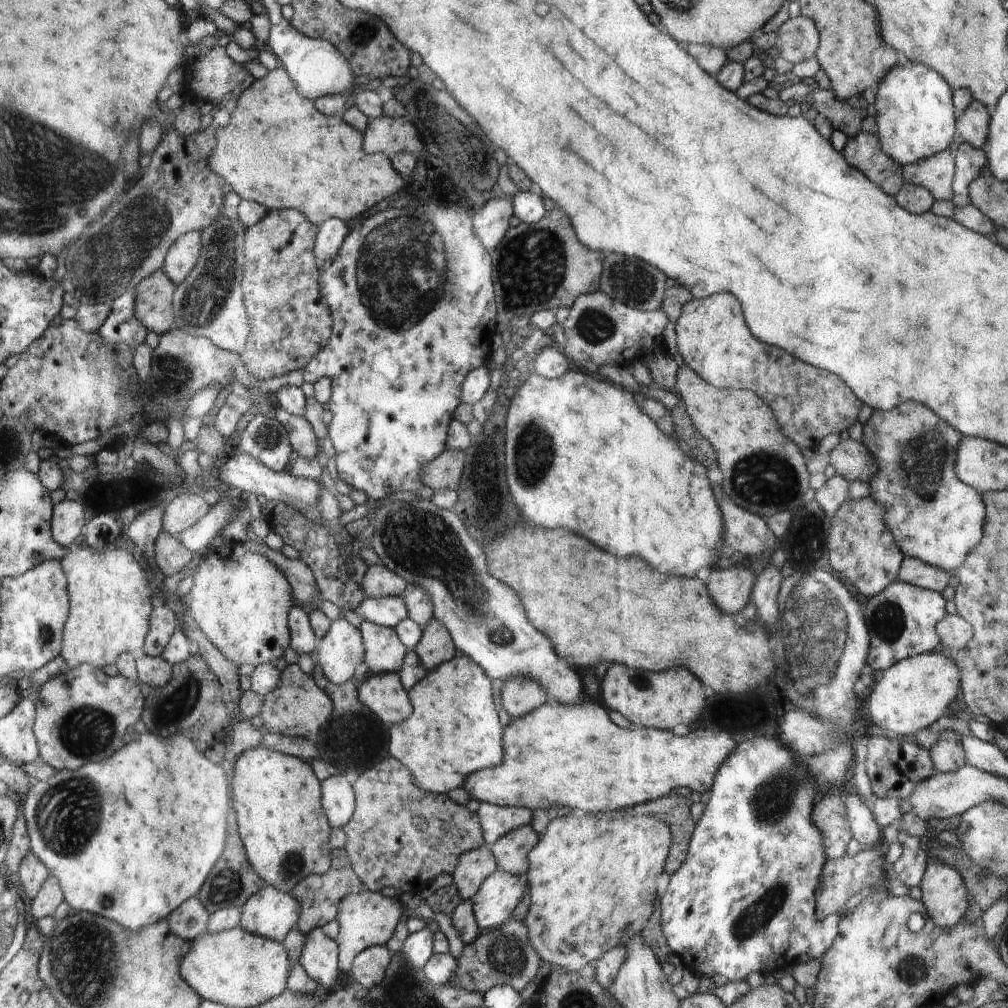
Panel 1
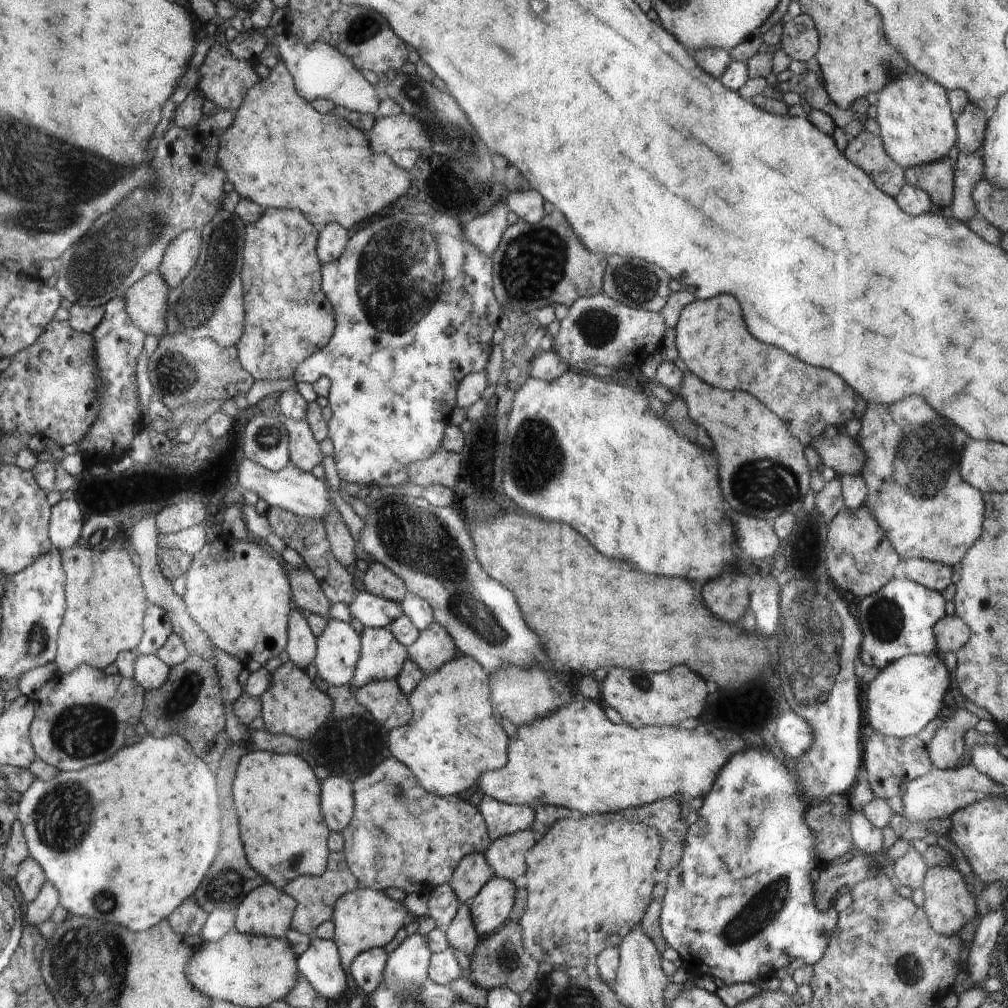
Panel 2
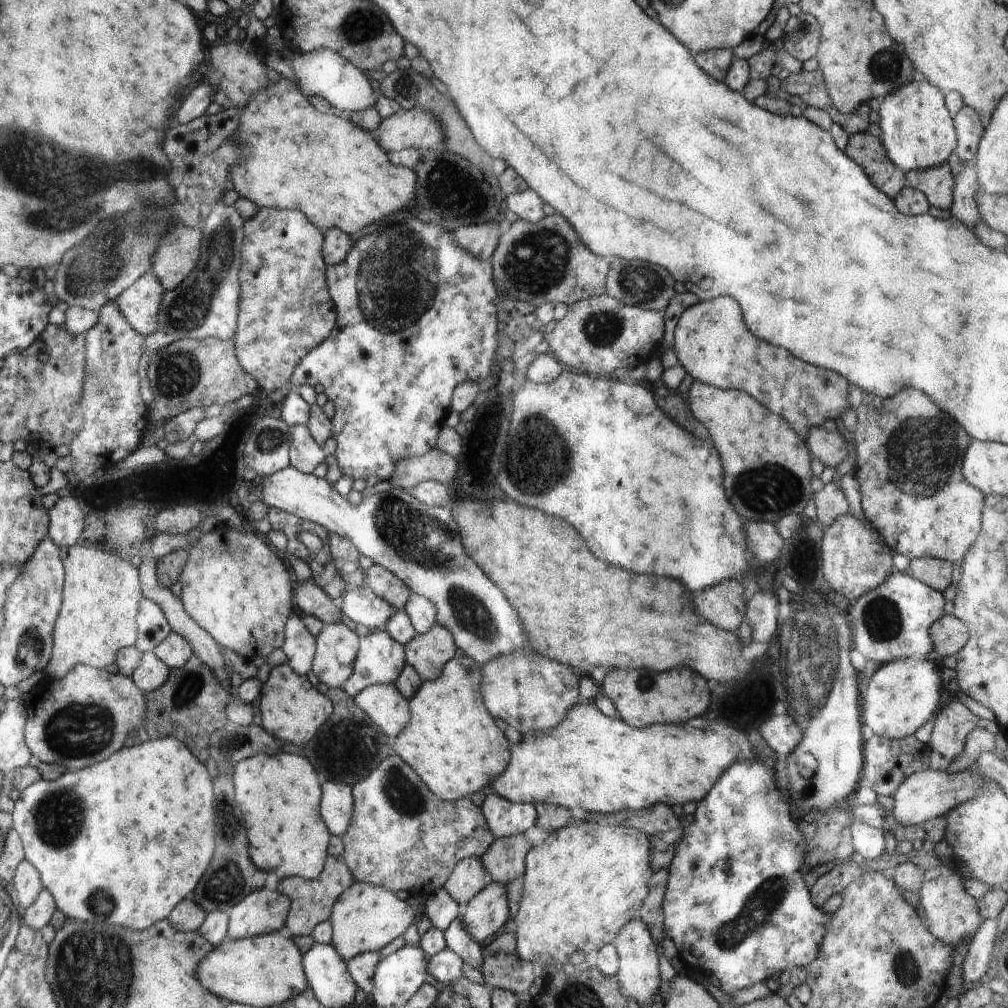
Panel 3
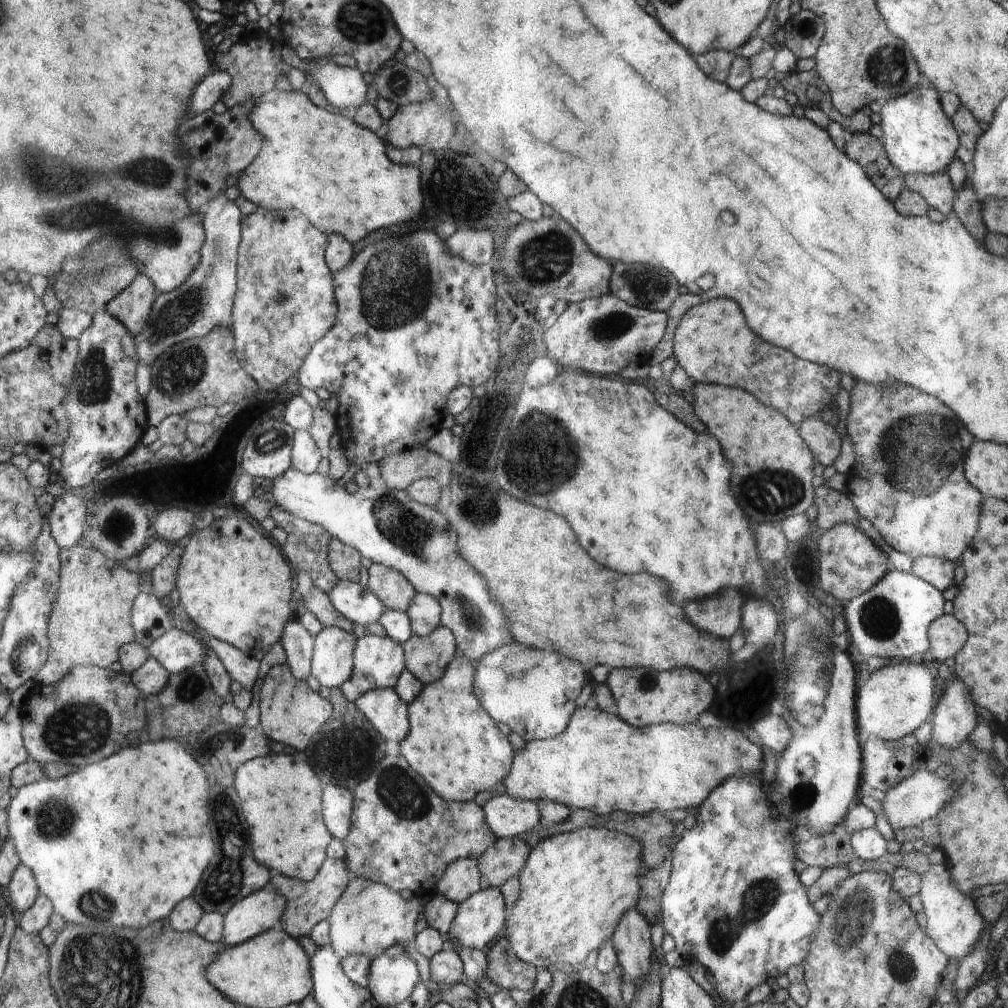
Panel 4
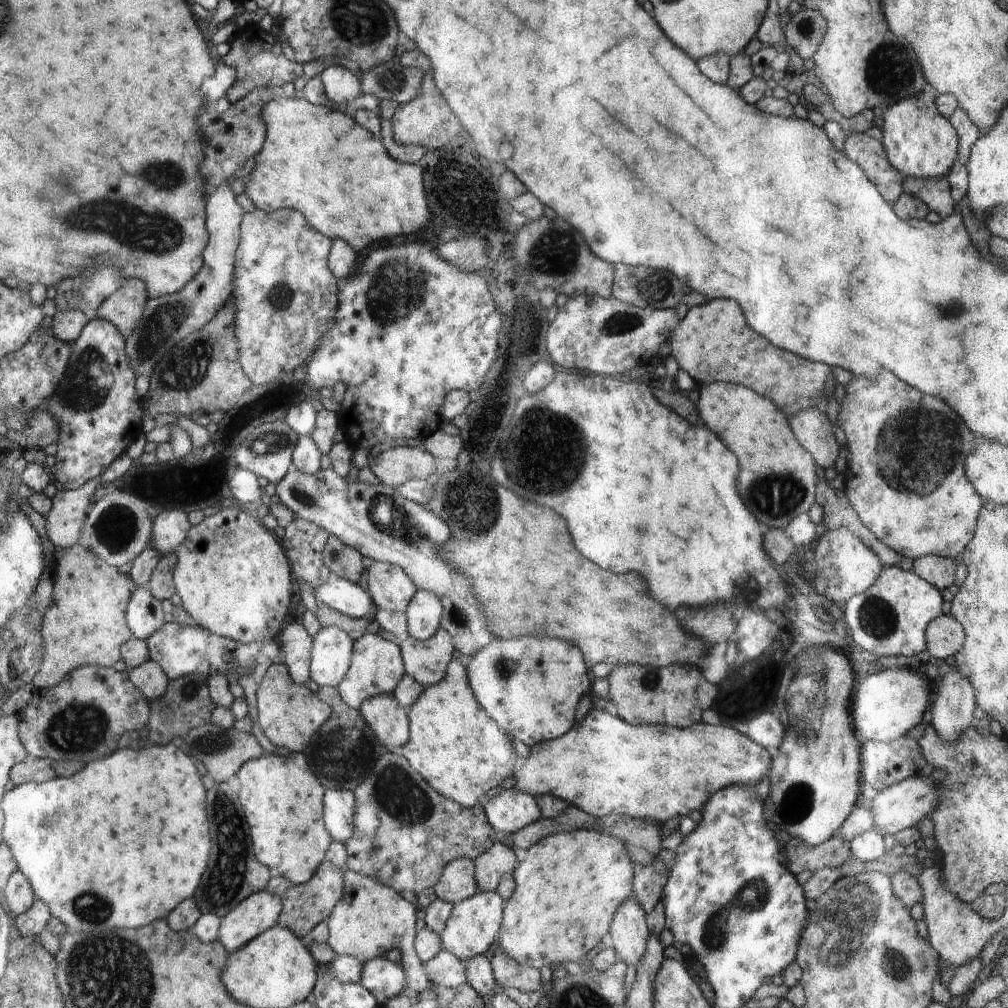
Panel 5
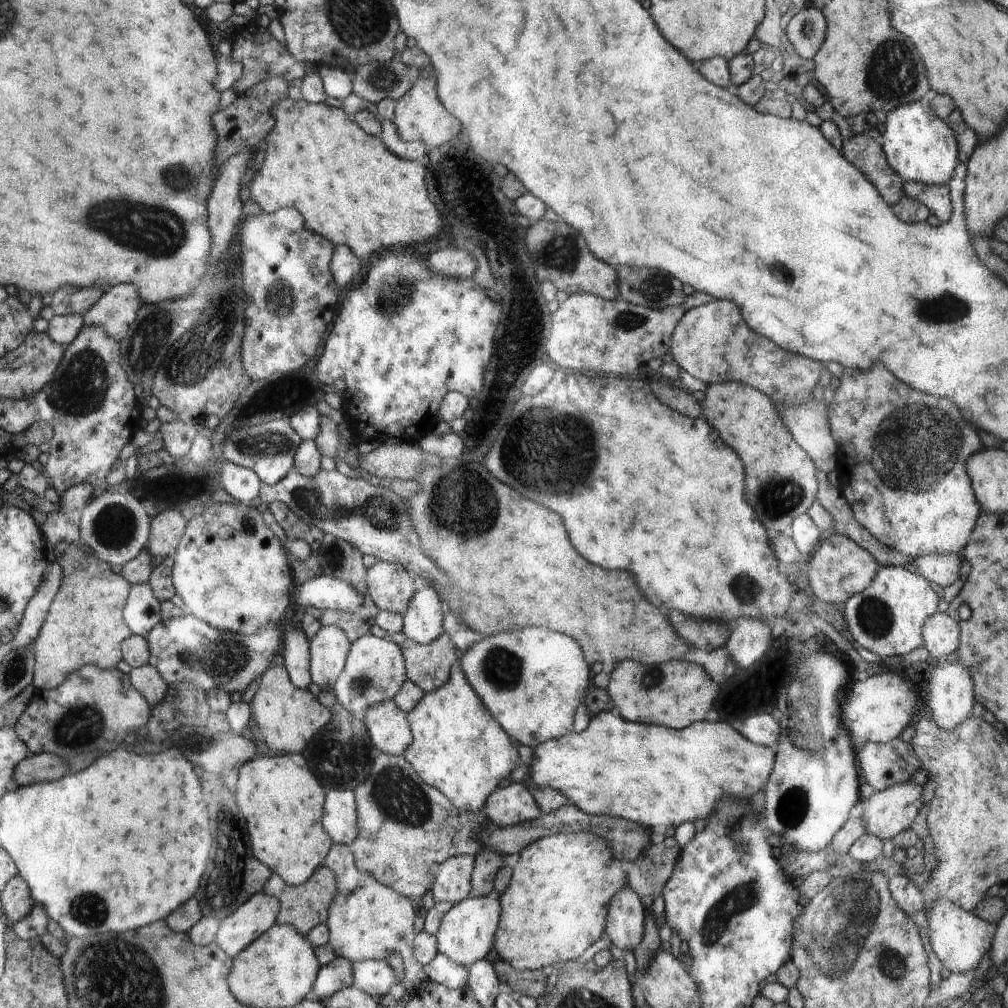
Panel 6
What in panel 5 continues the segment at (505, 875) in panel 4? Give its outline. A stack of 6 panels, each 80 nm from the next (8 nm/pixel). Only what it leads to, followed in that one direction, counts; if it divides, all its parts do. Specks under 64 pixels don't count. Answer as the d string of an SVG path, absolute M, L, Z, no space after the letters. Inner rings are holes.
M496 841L489 851L473 860L474 880L479 891L497 891L501 880L520 866L513 849L510 845Z

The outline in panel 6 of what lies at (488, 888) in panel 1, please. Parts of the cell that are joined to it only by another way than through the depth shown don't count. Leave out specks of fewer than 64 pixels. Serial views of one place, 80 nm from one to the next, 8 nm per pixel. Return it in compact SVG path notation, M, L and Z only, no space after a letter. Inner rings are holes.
M492 893L486 896L469 896L452 905L446 912L438 932L435 934L439 952L453 960L454 963L468 968L480 958L484 958L494 946L494 934L500 928L501 902L499 896Z

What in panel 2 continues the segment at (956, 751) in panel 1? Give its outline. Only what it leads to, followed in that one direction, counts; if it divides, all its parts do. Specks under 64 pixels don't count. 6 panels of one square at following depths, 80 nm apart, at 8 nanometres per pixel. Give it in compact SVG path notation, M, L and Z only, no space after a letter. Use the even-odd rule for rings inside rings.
M955 708L945 711L943 720L944 724L927 744L927 751L934 767L955 769L963 760L966 731L974 729L980 719L966 709Z

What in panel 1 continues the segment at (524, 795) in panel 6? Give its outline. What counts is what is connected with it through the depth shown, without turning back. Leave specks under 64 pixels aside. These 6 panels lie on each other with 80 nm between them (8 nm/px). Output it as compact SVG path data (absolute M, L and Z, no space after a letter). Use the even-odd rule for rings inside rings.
M480 802L476 814L480 817L486 845L491 846L510 831L530 825L534 812L524 807L502 807Z

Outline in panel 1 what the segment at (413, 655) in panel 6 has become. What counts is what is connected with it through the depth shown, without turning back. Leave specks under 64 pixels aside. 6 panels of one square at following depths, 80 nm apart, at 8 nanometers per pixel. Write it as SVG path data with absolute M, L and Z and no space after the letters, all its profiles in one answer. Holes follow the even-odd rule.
M432 617L422 629L422 638L413 651L421 658L426 670L432 671L456 656L452 634L442 621Z

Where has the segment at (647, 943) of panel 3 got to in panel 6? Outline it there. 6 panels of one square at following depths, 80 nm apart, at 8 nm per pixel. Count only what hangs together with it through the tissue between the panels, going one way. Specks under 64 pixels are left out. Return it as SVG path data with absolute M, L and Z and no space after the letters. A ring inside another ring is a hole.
M623 887L610 902L609 912L607 937L611 944L621 948L625 955L634 952L645 936L644 906L638 895L631 888Z

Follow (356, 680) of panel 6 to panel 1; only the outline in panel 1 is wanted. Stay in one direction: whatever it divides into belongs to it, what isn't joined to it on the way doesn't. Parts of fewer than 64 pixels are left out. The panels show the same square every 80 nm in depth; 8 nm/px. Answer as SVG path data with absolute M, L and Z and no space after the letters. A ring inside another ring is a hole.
M366 619L359 628L365 637L364 672L372 675L398 672L406 656L406 645L402 644L396 629Z

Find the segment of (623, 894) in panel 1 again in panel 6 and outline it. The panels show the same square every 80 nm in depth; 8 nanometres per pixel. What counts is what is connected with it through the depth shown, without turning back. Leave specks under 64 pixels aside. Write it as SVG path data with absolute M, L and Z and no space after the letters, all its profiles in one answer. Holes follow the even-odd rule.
M581 832L581 833L558 833L550 835L549 837L542 837L536 842L529 844L524 851L520 851L520 860L516 866L513 867L513 873L503 892L502 896L499 896L501 902L501 922L500 928L497 932L497 953L502 959L507 960L515 969L543 969L546 966L556 966L556 962L565 962L570 960L568 964L576 964L576 958L582 956L586 952L586 948L590 944L594 944L602 934L604 934L604 922L607 922L606 912L609 912L608 902L614 900L618 896L619 891L624 887L626 882L626 874L620 870L618 862L613 850L609 847L609 842L604 837L599 837L593 832Z

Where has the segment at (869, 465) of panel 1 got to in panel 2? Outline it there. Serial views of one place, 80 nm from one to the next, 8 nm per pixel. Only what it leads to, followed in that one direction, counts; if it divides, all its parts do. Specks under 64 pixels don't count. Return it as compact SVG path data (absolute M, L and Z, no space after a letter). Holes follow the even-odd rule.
M838 430L830 436L818 436L811 446L825 467L835 470L837 476L858 475L868 460L866 452L846 431Z

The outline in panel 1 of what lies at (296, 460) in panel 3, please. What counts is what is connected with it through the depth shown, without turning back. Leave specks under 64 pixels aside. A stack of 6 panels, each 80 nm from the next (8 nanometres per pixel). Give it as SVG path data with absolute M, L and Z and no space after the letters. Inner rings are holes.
M278 405L275 407L275 418L283 425L290 435L290 444L293 444L296 458L311 459L318 452L317 436L310 423L304 418L287 412Z

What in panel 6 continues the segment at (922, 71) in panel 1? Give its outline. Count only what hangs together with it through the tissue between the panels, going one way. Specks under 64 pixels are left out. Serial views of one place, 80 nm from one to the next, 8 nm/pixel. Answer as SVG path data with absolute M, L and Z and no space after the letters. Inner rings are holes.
M924 100L899 106L886 115L885 129L880 138L887 163L905 181L929 185L946 185L958 162L955 132Z

